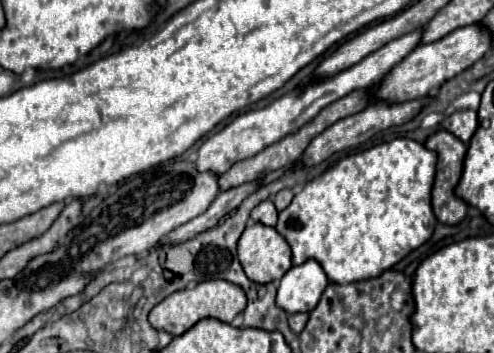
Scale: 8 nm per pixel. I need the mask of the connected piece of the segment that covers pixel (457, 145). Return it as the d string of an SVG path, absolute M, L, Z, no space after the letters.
M445 129L431 135L425 141L425 147L437 151L439 155L433 183L433 211L441 223L457 225L467 213L467 203L455 195L455 185L461 179L467 147Z

